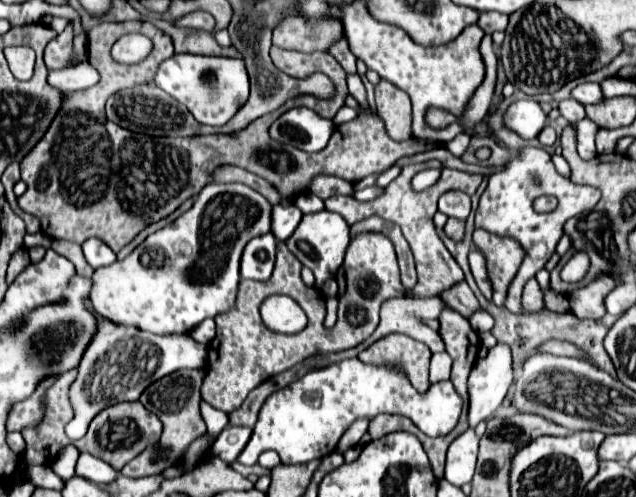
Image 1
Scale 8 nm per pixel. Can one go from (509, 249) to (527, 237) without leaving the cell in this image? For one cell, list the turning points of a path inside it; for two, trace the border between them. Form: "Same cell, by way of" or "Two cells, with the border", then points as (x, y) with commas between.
Two cells, with the border (476, 229), (483, 229), (489, 232), (489, 234), (516, 240), (524, 250), (523, 263), (517, 274), (515, 274), (515, 279), (511, 280), (504, 307)

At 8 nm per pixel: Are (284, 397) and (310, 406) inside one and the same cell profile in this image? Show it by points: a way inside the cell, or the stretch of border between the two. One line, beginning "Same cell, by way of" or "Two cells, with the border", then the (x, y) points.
Same cell, by way of (293, 410)

